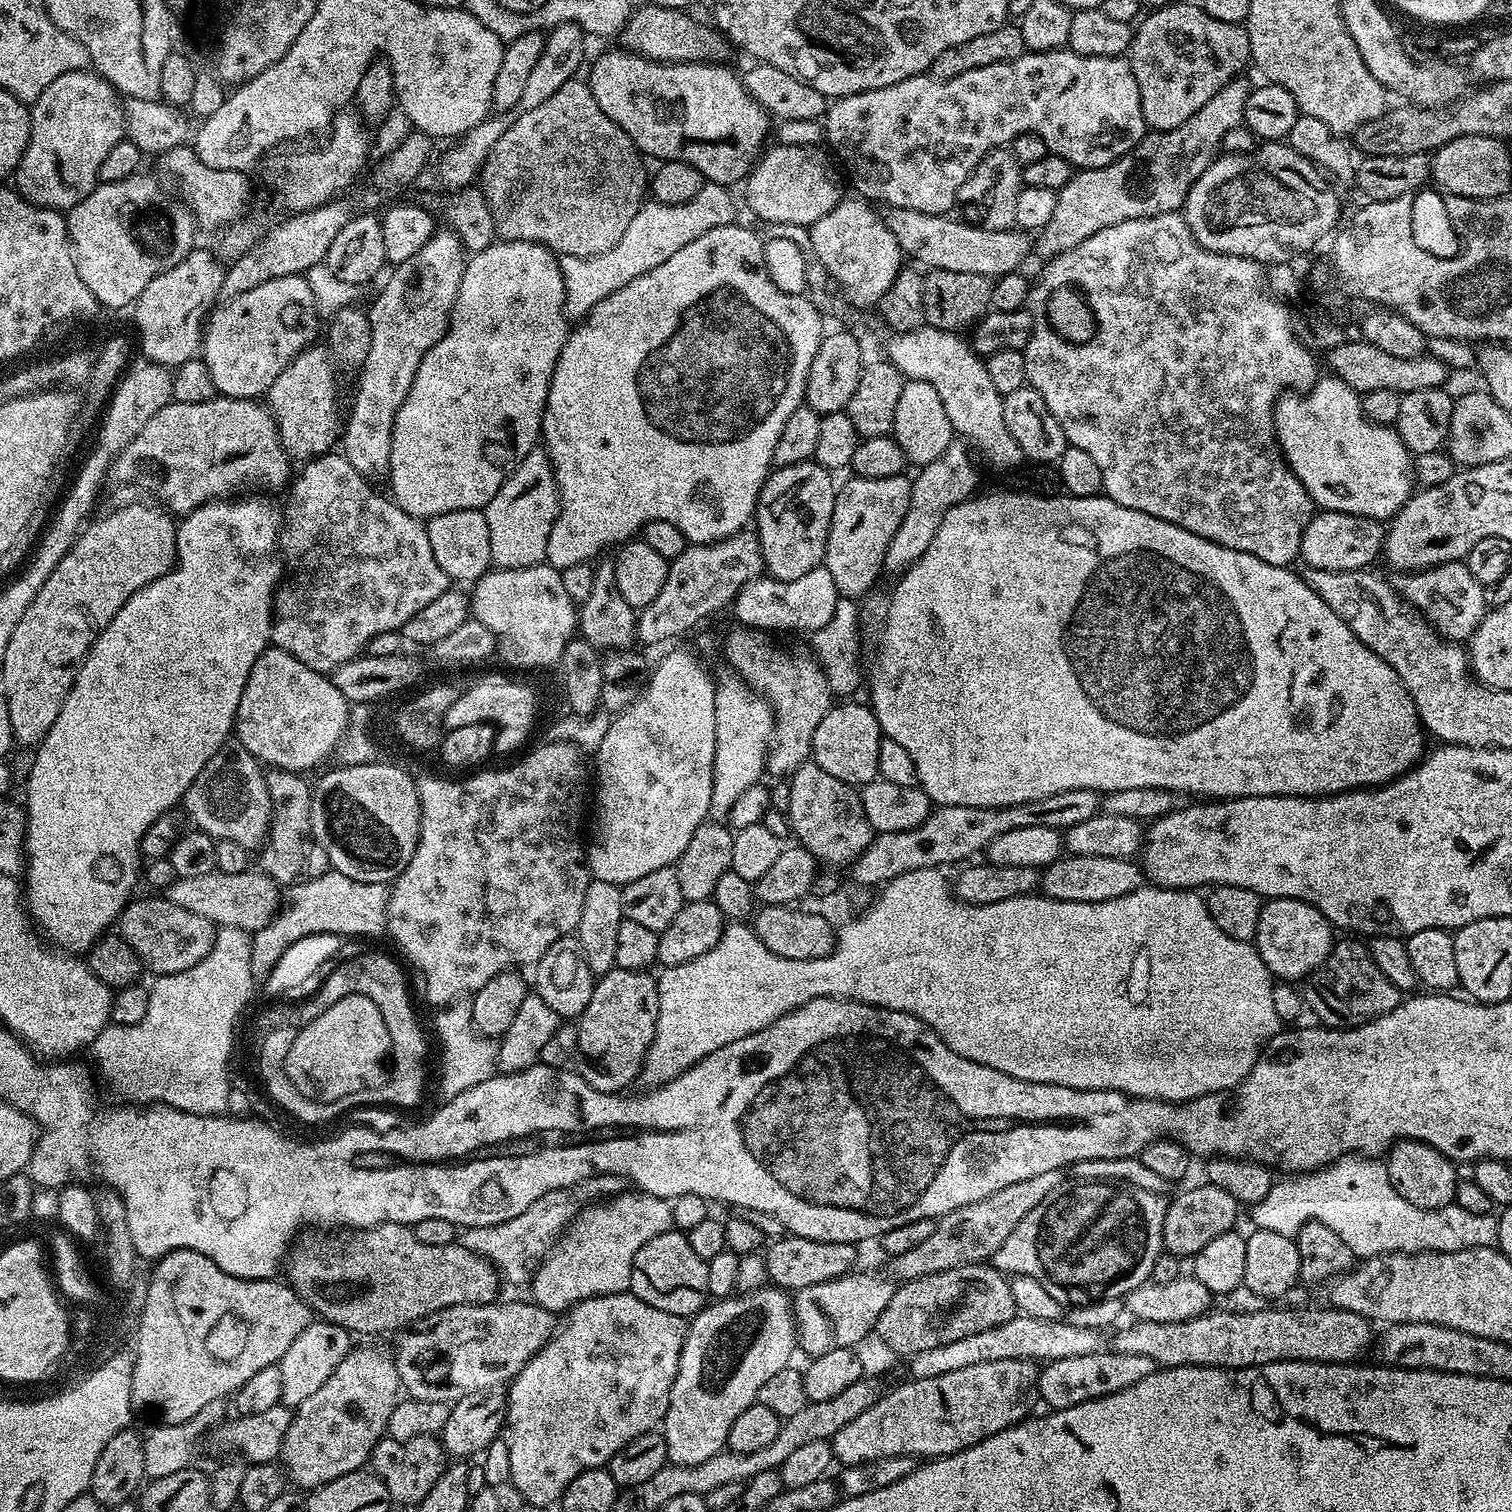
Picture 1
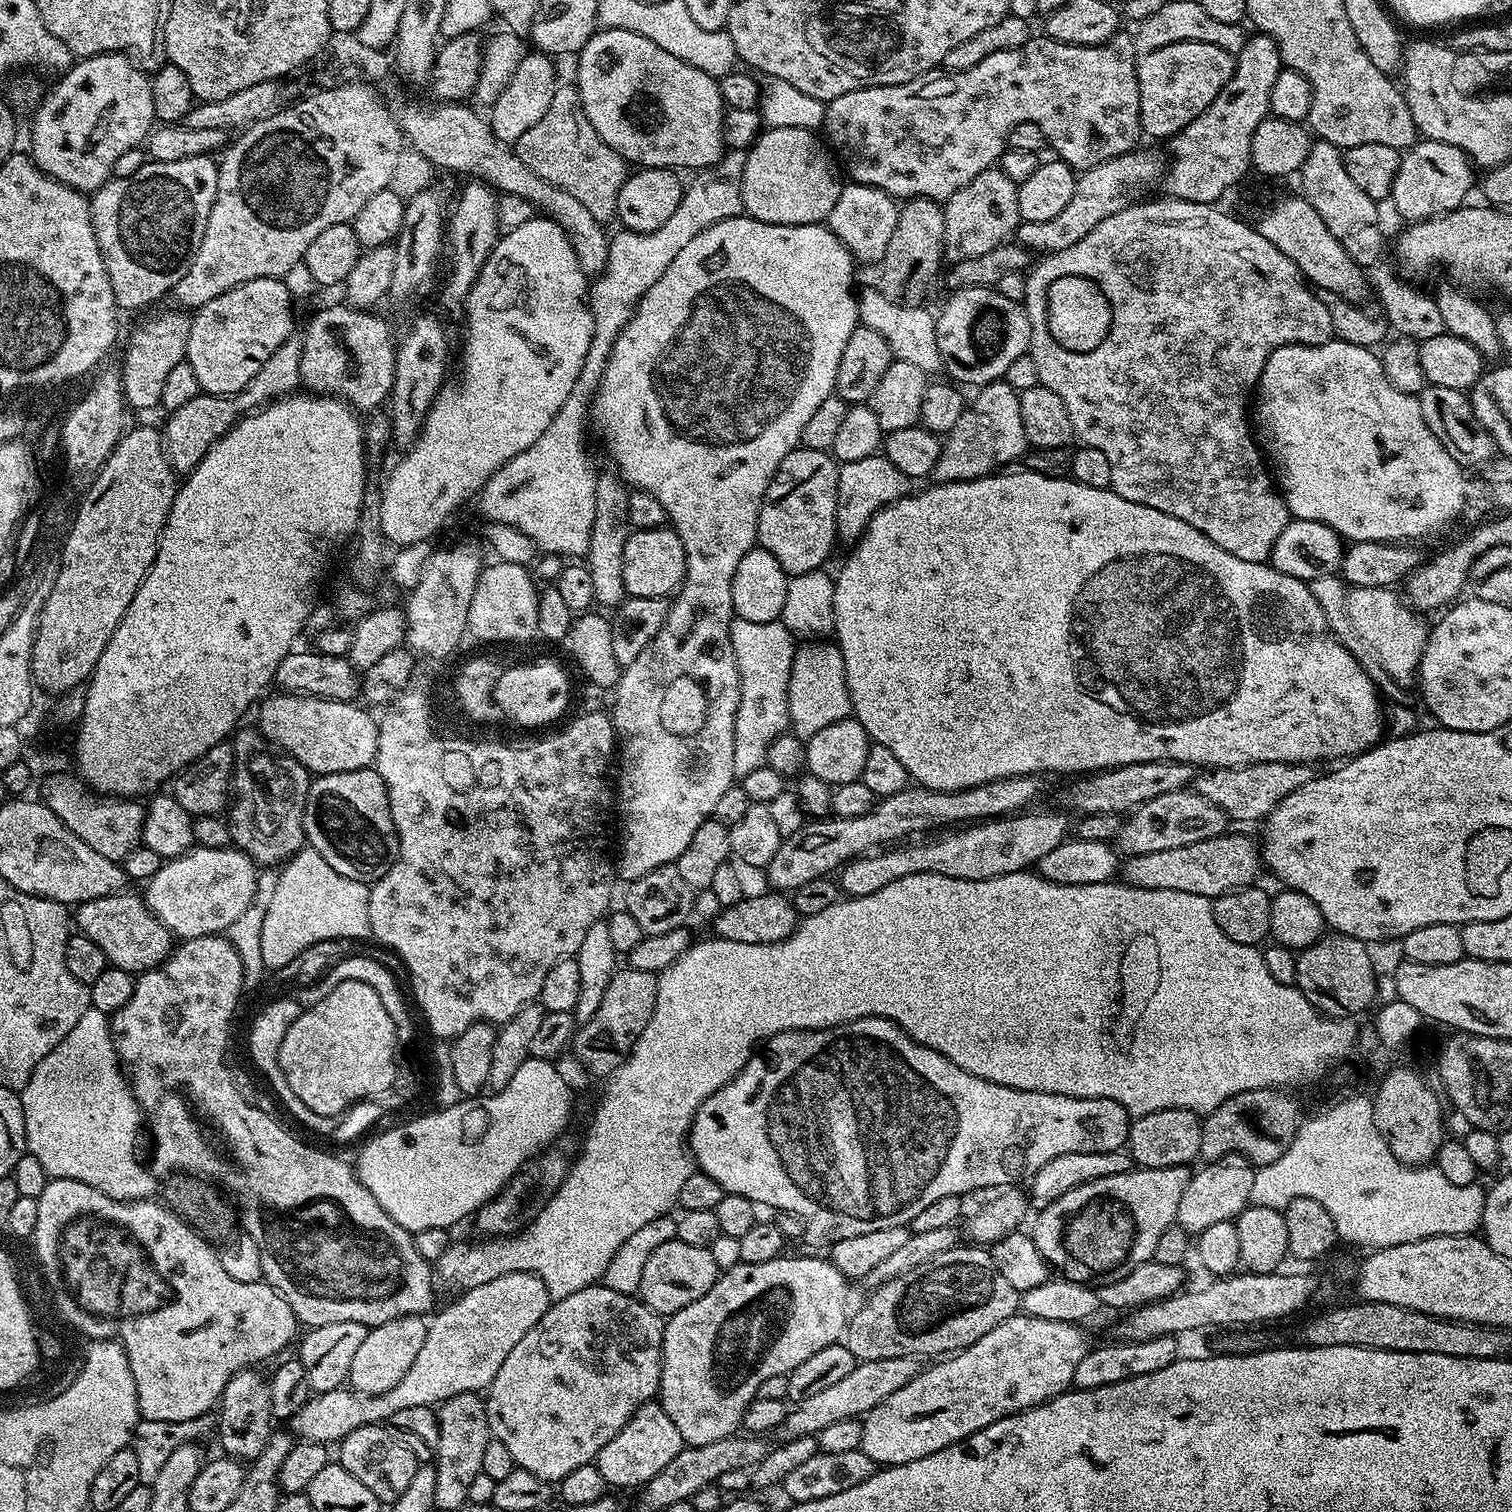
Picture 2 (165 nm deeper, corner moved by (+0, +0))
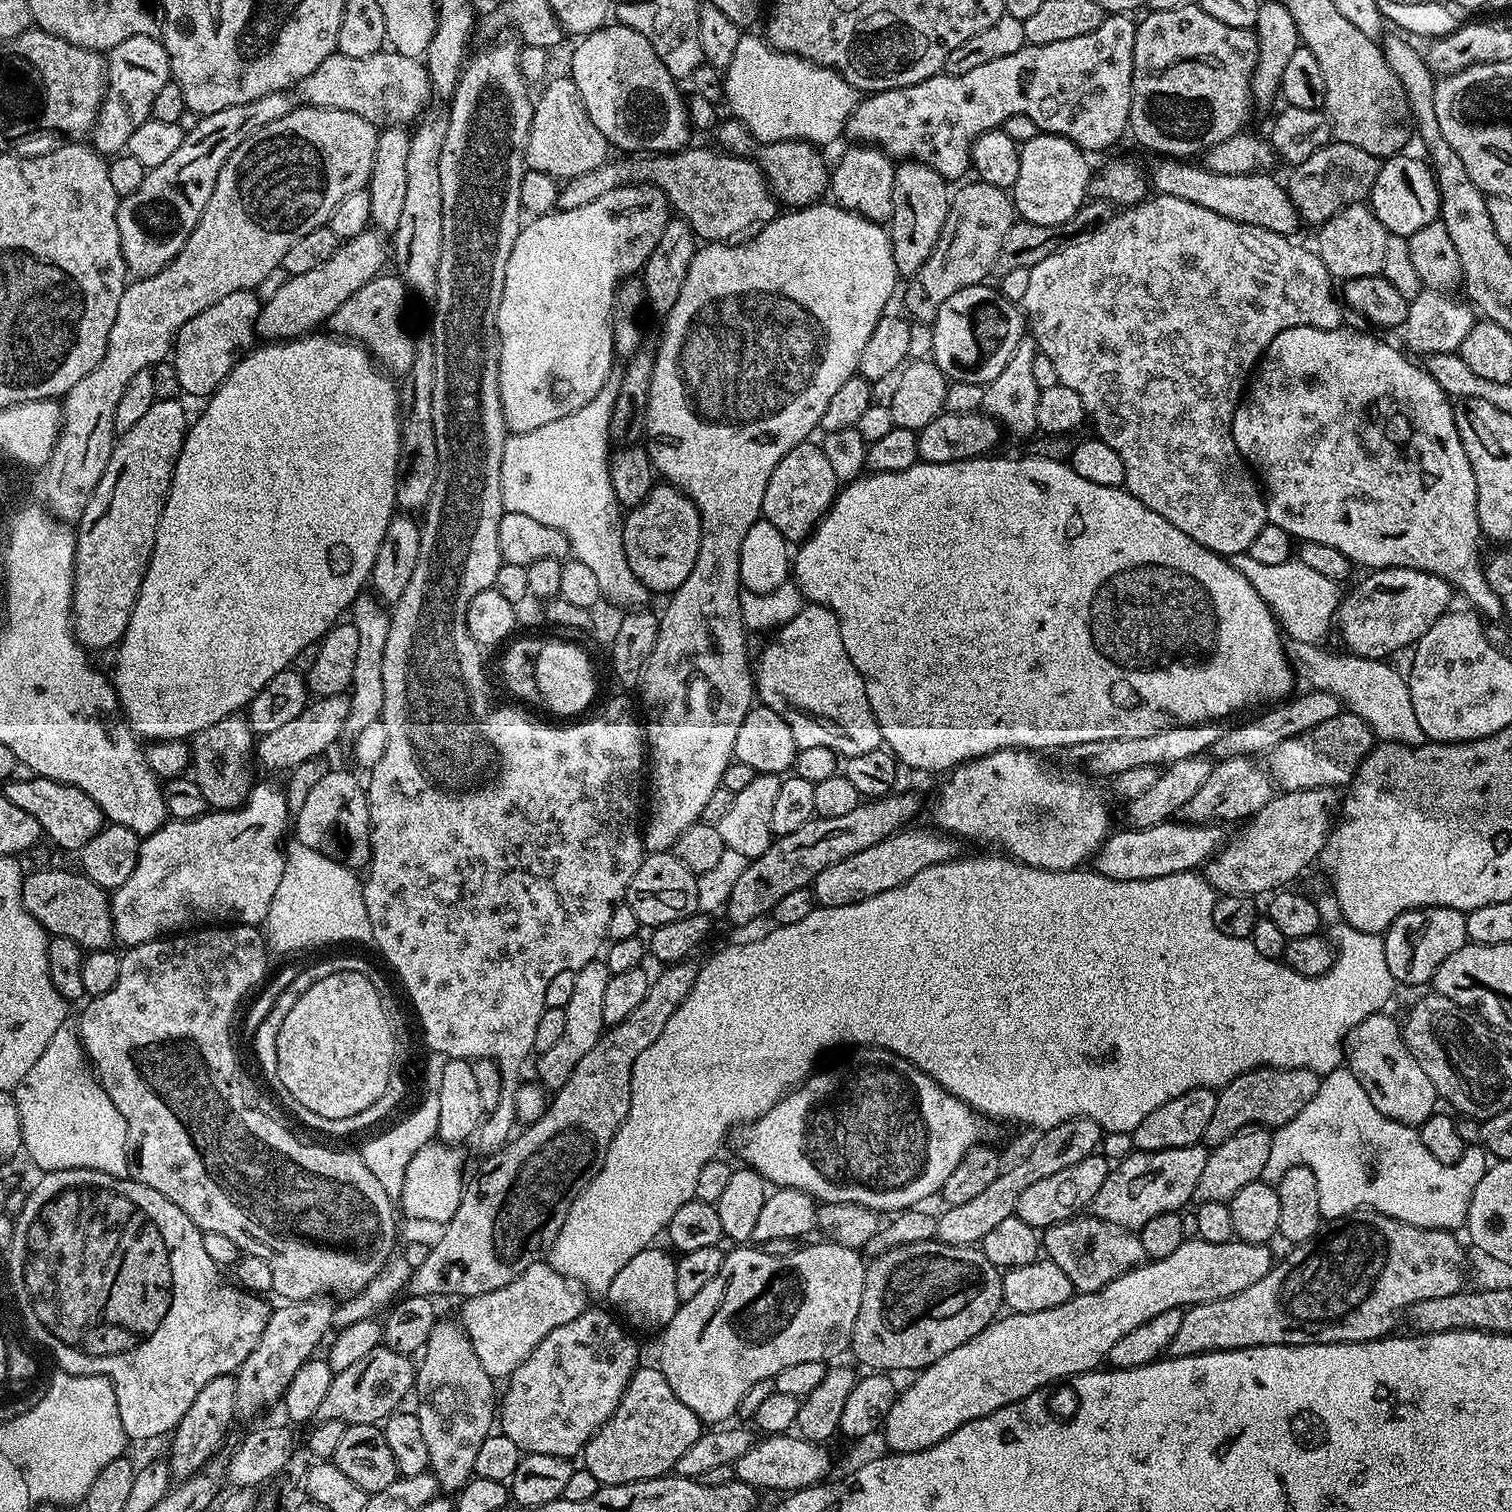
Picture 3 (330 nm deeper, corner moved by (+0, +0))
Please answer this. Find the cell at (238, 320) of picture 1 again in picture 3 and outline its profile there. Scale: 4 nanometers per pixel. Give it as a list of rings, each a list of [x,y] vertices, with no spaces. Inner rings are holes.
[[[255,291],[226,294],[222,302],[206,306],[186,326],[180,328],[172,349],[170,362],[178,370],[181,393],[188,396],[207,398],[220,387],[220,383],[234,370],[234,366],[252,351],[257,343],[256,319],[260,313],[261,301]]]

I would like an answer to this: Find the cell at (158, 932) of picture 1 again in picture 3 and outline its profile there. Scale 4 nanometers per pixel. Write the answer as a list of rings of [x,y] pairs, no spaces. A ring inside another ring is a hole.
[[[60,868],[29,871],[22,886],[22,902],[26,910],[30,910],[30,914],[48,931],[49,937],[65,936],[85,950],[113,947],[112,902],[109,893],[79,871],[63,872]]]

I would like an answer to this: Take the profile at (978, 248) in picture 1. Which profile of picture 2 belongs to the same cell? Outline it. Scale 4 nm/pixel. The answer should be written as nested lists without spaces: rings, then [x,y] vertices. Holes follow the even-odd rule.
[[[1133,150],[1123,152],[1120,156],[1110,158],[1093,168],[1083,169],[1076,177],[1074,198],[1054,218],[1047,222],[1023,222],[1016,229],[1014,236],[1029,253],[1051,254],[1070,250],[1074,242],[1082,242],[1098,222],[1106,222],[1114,214],[1118,214],[1129,204],[1139,201],[1140,196],[1152,183],[1159,181],[1166,171],[1165,161],[1160,161],[1156,152],[1140,152]]]

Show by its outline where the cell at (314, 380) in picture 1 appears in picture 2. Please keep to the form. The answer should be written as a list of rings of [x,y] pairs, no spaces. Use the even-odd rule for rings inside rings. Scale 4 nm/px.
[[[341,302],[322,309],[309,322],[302,335],[300,367],[303,387],[309,393],[337,397],[360,414],[375,413],[375,408],[391,397],[396,377],[394,332],[376,314],[375,311],[353,308]]]

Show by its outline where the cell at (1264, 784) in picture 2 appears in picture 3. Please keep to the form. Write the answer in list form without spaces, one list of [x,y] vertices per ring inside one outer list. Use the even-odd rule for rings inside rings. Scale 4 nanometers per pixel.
[[[1342,710],[1330,722],[1322,722],[1322,726],[1314,726],[1314,730],[1306,730],[1306,734],[1298,734],[1286,742],[1278,742],[1272,751],[1267,753],[1266,771],[1272,778],[1272,783],[1280,792],[1294,790],[1314,790],[1315,788],[1343,789],[1352,783],[1356,771],[1362,761],[1368,757],[1374,747],[1374,735],[1370,725],[1354,713]]]

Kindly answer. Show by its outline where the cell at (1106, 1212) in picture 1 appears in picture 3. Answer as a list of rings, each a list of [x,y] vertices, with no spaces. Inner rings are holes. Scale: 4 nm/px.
[[[1203,1143],[1178,1150],[1157,1152],[1129,1151],[1129,1156],[1108,1173],[1106,1183],[1090,1205],[1099,1220],[1118,1228],[1139,1230],[1150,1218],[1167,1212],[1180,1212],[1183,1204],[1196,1195],[1198,1178],[1208,1161],[1209,1149]]]

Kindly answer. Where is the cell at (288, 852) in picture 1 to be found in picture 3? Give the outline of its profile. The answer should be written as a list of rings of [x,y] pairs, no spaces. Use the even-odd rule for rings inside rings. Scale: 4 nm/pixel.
[[[240,714],[222,718],[222,722],[214,722],[214,726],[191,737],[190,747],[190,776],[196,781],[198,790],[206,794],[208,805],[213,809],[223,810],[243,804],[254,783],[252,772],[248,769],[254,762],[254,733],[247,719]],[[220,780],[224,783],[224,792],[220,792]]]

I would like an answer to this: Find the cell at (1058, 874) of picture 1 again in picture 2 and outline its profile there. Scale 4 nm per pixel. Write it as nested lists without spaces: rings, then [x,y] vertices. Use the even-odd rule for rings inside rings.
[[[1215,836],[1178,850],[1157,850],[1154,854],[1129,856],[1122,864],[1123,883],[1146,890],[1182,890],[1182,894],[1198,894],[1215,898],[1236,888],[1246,888],[1262,872],[1262,852],[1248,836]]]

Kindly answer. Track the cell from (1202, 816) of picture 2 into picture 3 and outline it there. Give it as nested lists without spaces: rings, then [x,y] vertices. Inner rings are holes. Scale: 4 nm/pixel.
[[[1243,756],[1213,763],[1210,770],[1210,778],[1197,790],[1194,798],[1182,806],[1179,815],[1190,824],[1214,824],[1219,825],[1220,820],[1247,821],[1266,806],[1274,795],[1274,785],[1271,776],[1263,767],[1256,765],[1255,759]]]

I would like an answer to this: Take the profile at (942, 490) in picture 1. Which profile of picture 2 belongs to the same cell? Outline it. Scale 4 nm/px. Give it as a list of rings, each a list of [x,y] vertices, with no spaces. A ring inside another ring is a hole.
[[[1003,380],[983,385],[976,397],[964,405],[958,422],[943,437],[938,462],[934,462],[931,479],[937,484],[977,480],[1007,469],[1029,451],[1026,430],[1022,430],[1020,393]]]

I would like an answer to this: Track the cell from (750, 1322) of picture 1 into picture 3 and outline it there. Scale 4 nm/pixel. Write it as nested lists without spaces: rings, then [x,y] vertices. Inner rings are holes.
[[[831,1242],[823,1243],[812,1244],[809,1248],[800,1248],[797,1252],[788,1252],[785,1256],[775,1256],[772,1250],[761,1250],[756,1246],[736,1246],[732,1252],[725,1255],[718,1274],[715,1274],[698,1294],[683,1301],[668,1324],[663,1326],[664,1337],[660,1340],[660,1361],[658,1361],[660,1373],[664,1375],[666,1382],[670,1382],[670,1390],[674,1390],[674,1394],[678,1394],[678,1399],[686,1406],[690,1406],[690,1410],[694,1410],[694,1414],[698,1414],[698,1418],[705,1425],[720,1426],[731,1421],[728,1419],[732,1415],[735,1417],[740,1411],[740,1403],[742,1398],[746,1398],[746,1390],[750,1390],[750,1386],[755,1386],[757,1382],[771,1380],[778,1374],[778,1370],[786,1370],[786,1366],[794,1366],[798,1362],[818,1362],[819,1360],[828,1362],[832,1360],[831,1356],[849,1351],[854,1318],[858,1318],[858,1306],[862,1306],[866,1260],[857,1249]]]

